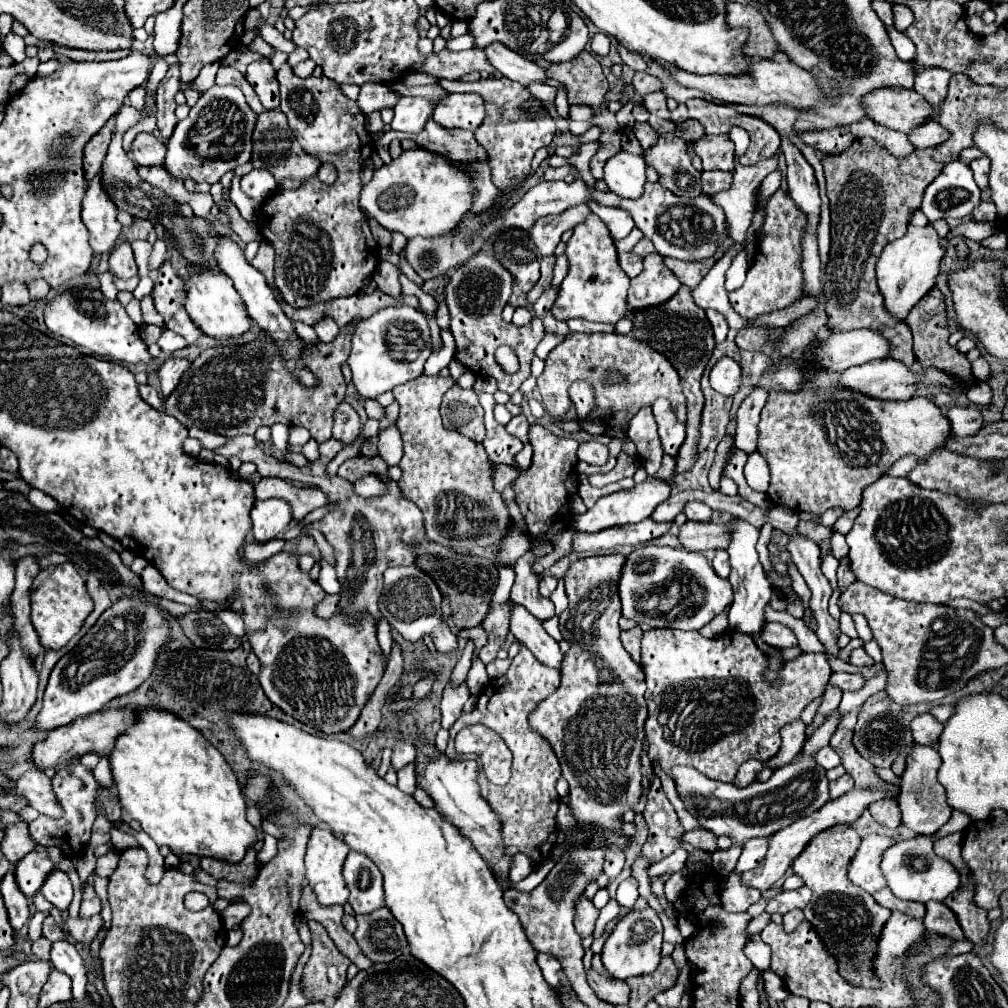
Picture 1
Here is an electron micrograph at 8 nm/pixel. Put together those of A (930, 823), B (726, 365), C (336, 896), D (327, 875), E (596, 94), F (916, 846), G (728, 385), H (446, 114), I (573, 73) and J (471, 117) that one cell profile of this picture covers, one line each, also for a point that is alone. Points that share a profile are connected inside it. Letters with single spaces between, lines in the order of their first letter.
A
B G
C D
E I
F
H J

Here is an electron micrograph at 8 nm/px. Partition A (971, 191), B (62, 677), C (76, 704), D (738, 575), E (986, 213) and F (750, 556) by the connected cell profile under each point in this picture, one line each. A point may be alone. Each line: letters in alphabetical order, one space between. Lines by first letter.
A
B C
D F
E

